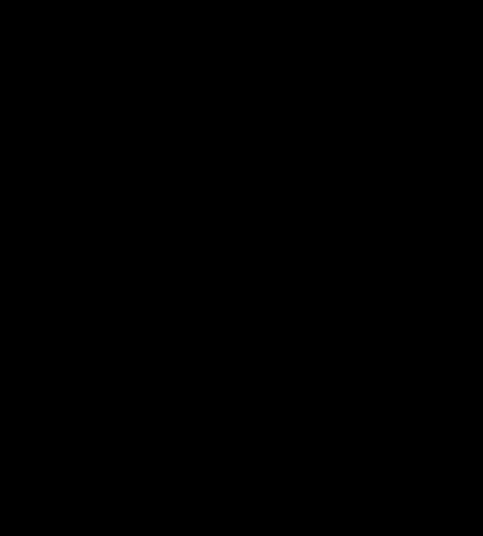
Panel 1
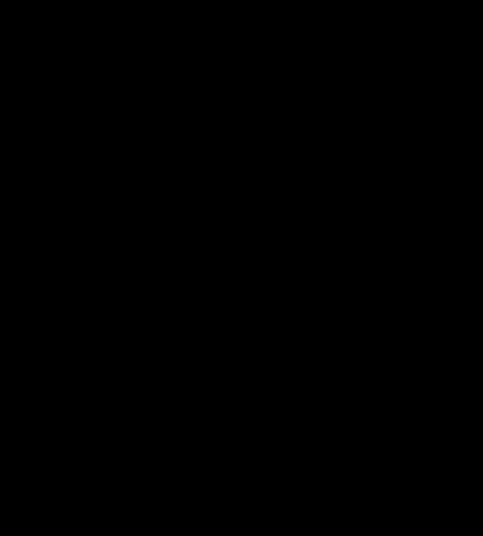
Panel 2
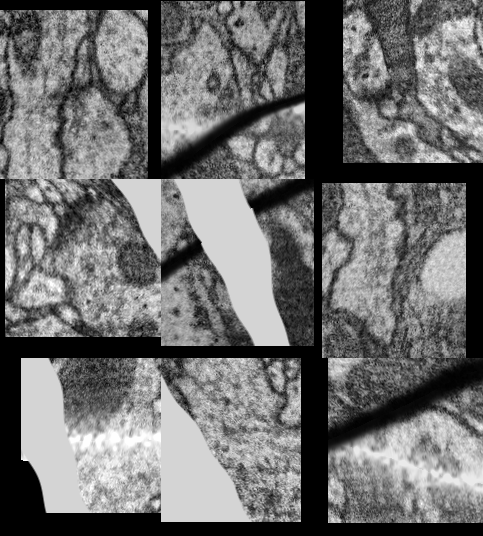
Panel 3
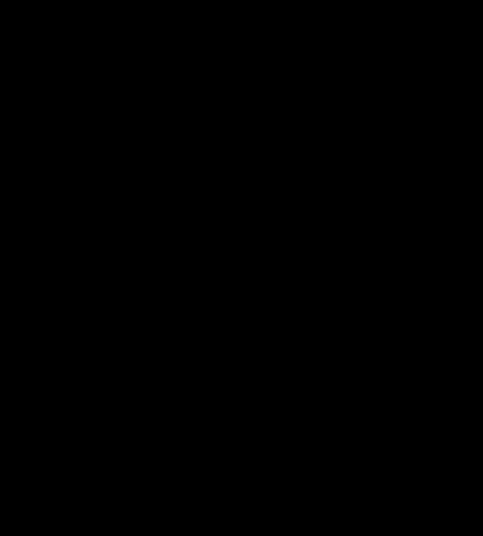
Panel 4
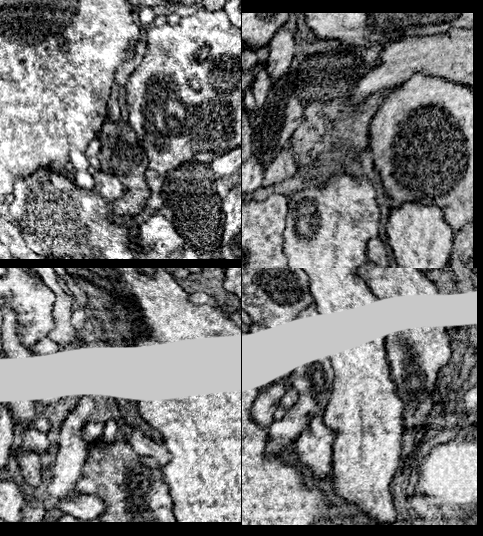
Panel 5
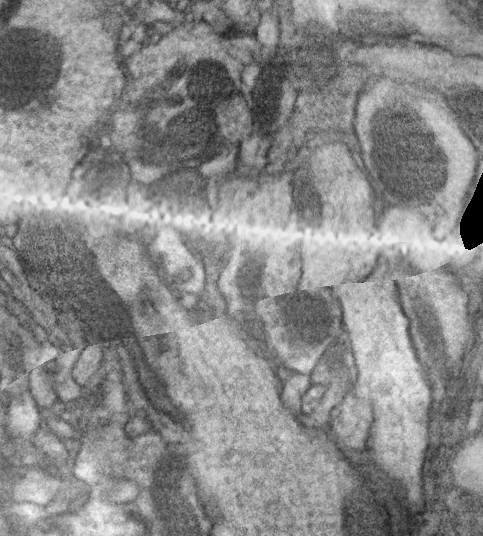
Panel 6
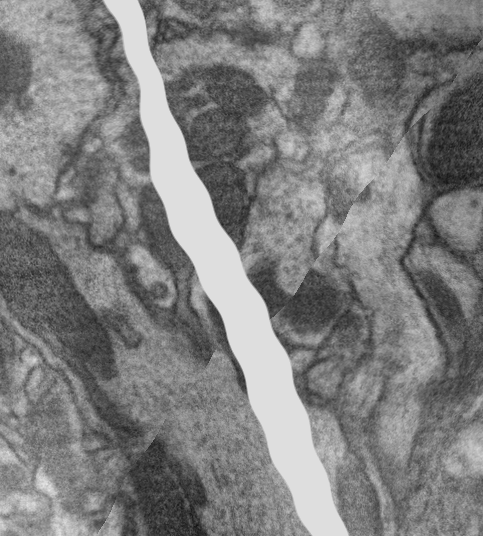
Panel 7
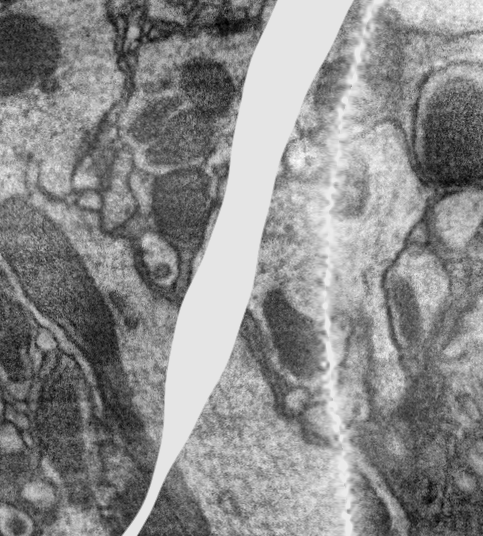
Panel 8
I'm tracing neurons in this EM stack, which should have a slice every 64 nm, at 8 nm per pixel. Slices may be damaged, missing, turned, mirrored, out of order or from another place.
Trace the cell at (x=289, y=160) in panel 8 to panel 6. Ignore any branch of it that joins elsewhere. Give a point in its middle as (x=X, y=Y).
(x=253, y=152)

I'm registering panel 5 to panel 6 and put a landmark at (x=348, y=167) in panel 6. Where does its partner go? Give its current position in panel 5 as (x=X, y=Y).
(x=353, y=168)

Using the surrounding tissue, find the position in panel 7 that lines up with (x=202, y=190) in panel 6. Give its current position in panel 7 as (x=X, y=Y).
(x=239, y=183)

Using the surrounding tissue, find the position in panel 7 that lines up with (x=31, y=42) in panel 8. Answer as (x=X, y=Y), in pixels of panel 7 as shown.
(x=3, y=61)

